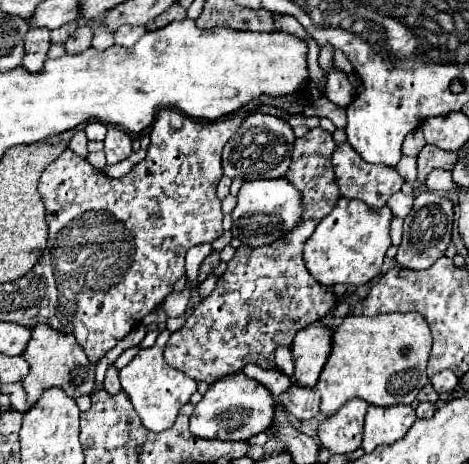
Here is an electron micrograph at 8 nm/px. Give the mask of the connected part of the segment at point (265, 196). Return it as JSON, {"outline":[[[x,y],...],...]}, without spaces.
{"outline":[[[284,177],[272,181],[268,179],[244,181],[238,191],[238,203],[232,211],[232,217],[234,217],[232,235],[238,237],[244,245],[252,245],[252,247],[270,245],[276,239],[288,235],[298,225],[302,217],[302,195]]]}

